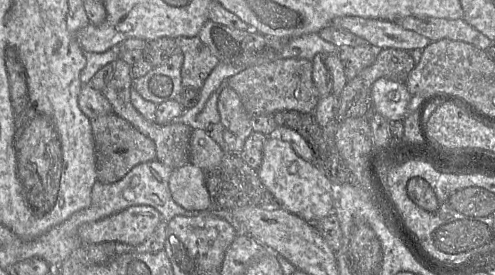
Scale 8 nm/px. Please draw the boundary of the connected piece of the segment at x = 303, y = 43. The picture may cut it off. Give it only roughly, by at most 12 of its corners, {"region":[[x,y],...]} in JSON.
{"region":[[318,33],[291,38],[281,58],[308,59],[337,53]]}

